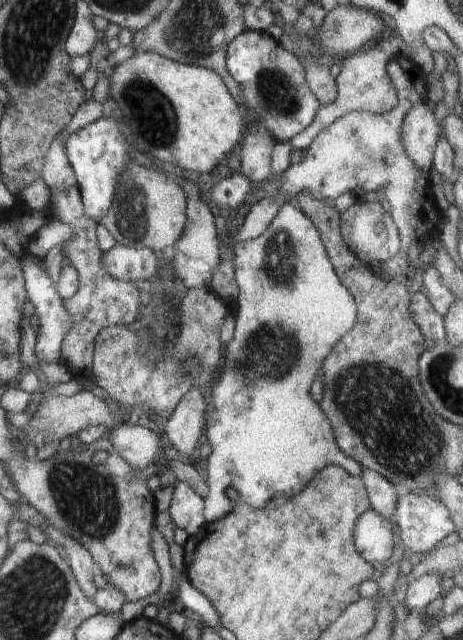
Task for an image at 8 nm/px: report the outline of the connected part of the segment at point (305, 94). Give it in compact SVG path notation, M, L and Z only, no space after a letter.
M248 29L241 32L227 48L226 68L233 81L237 82L244 108L249 113L256 114L258 126L266 131L275 142L289 141L305 128L308 128L315 119L317 110L321 105L307 85L304 67L295 54L285 51L280 42L272 38L267 32Z

